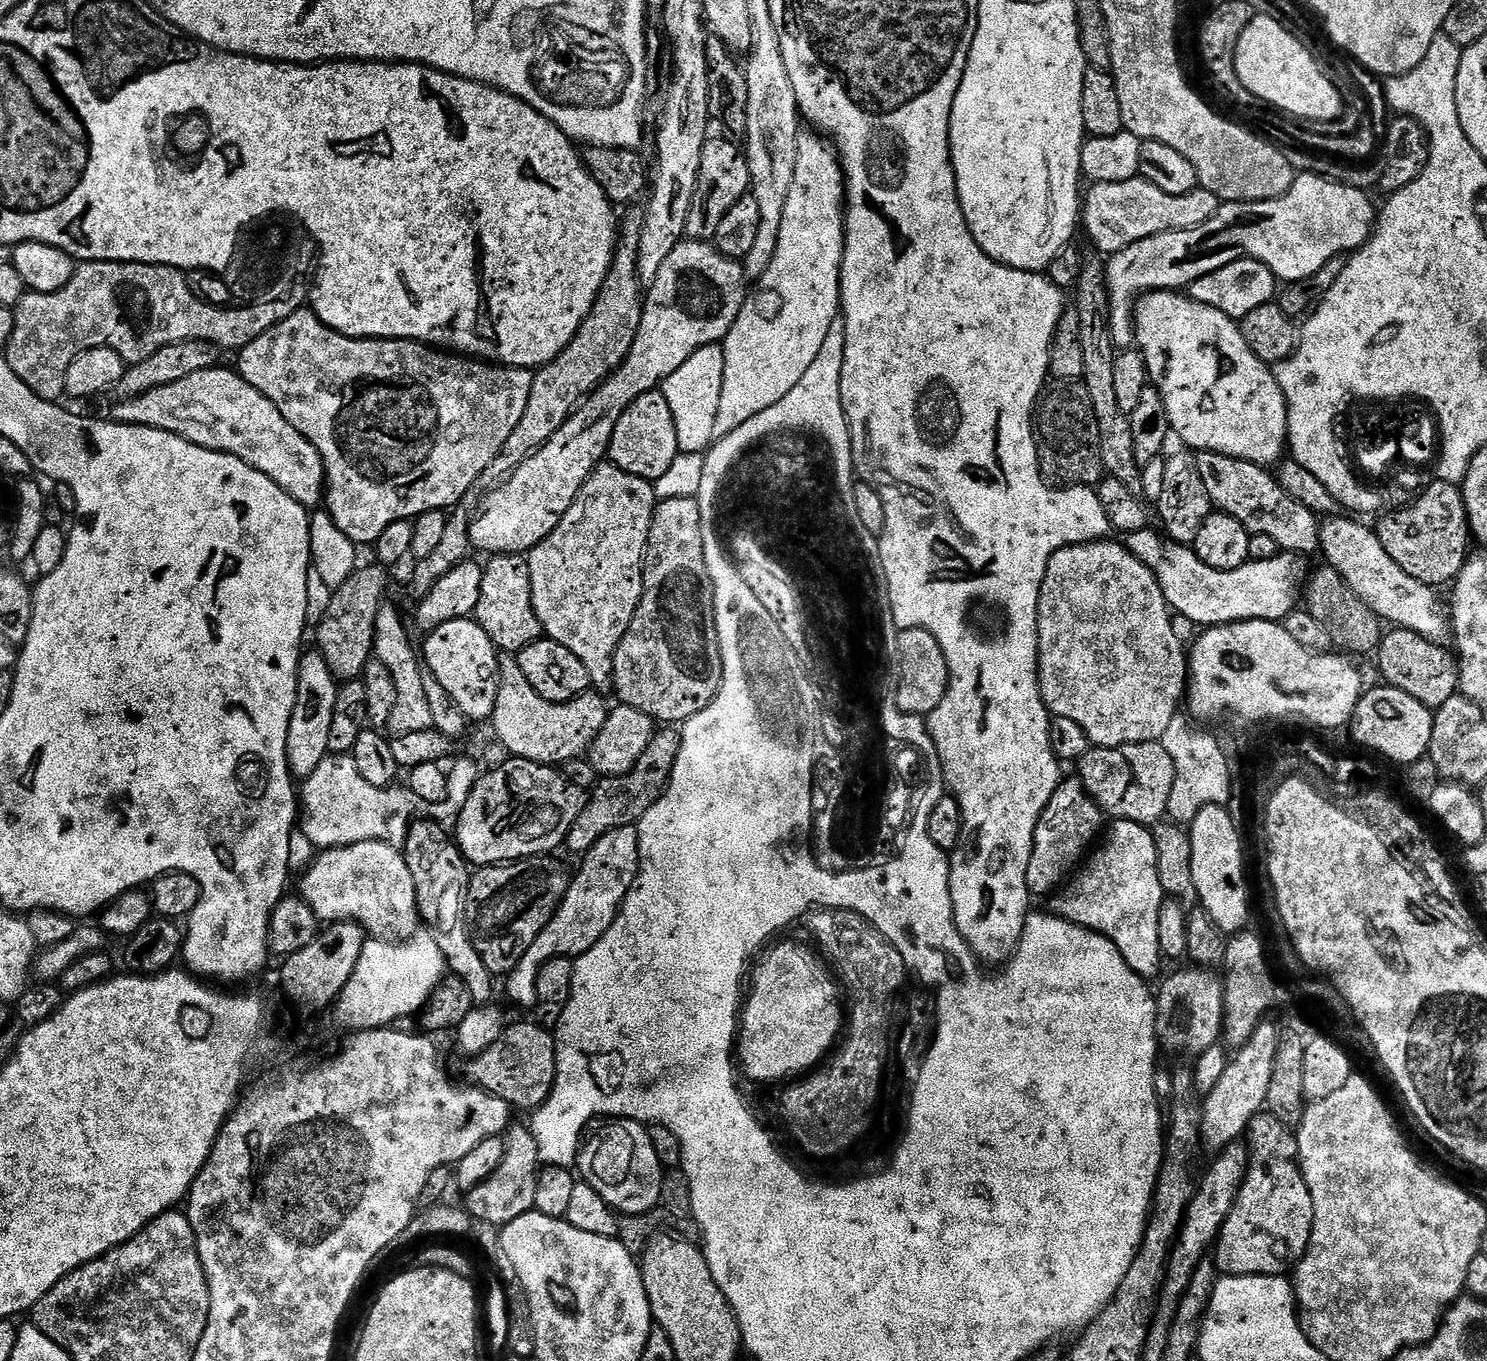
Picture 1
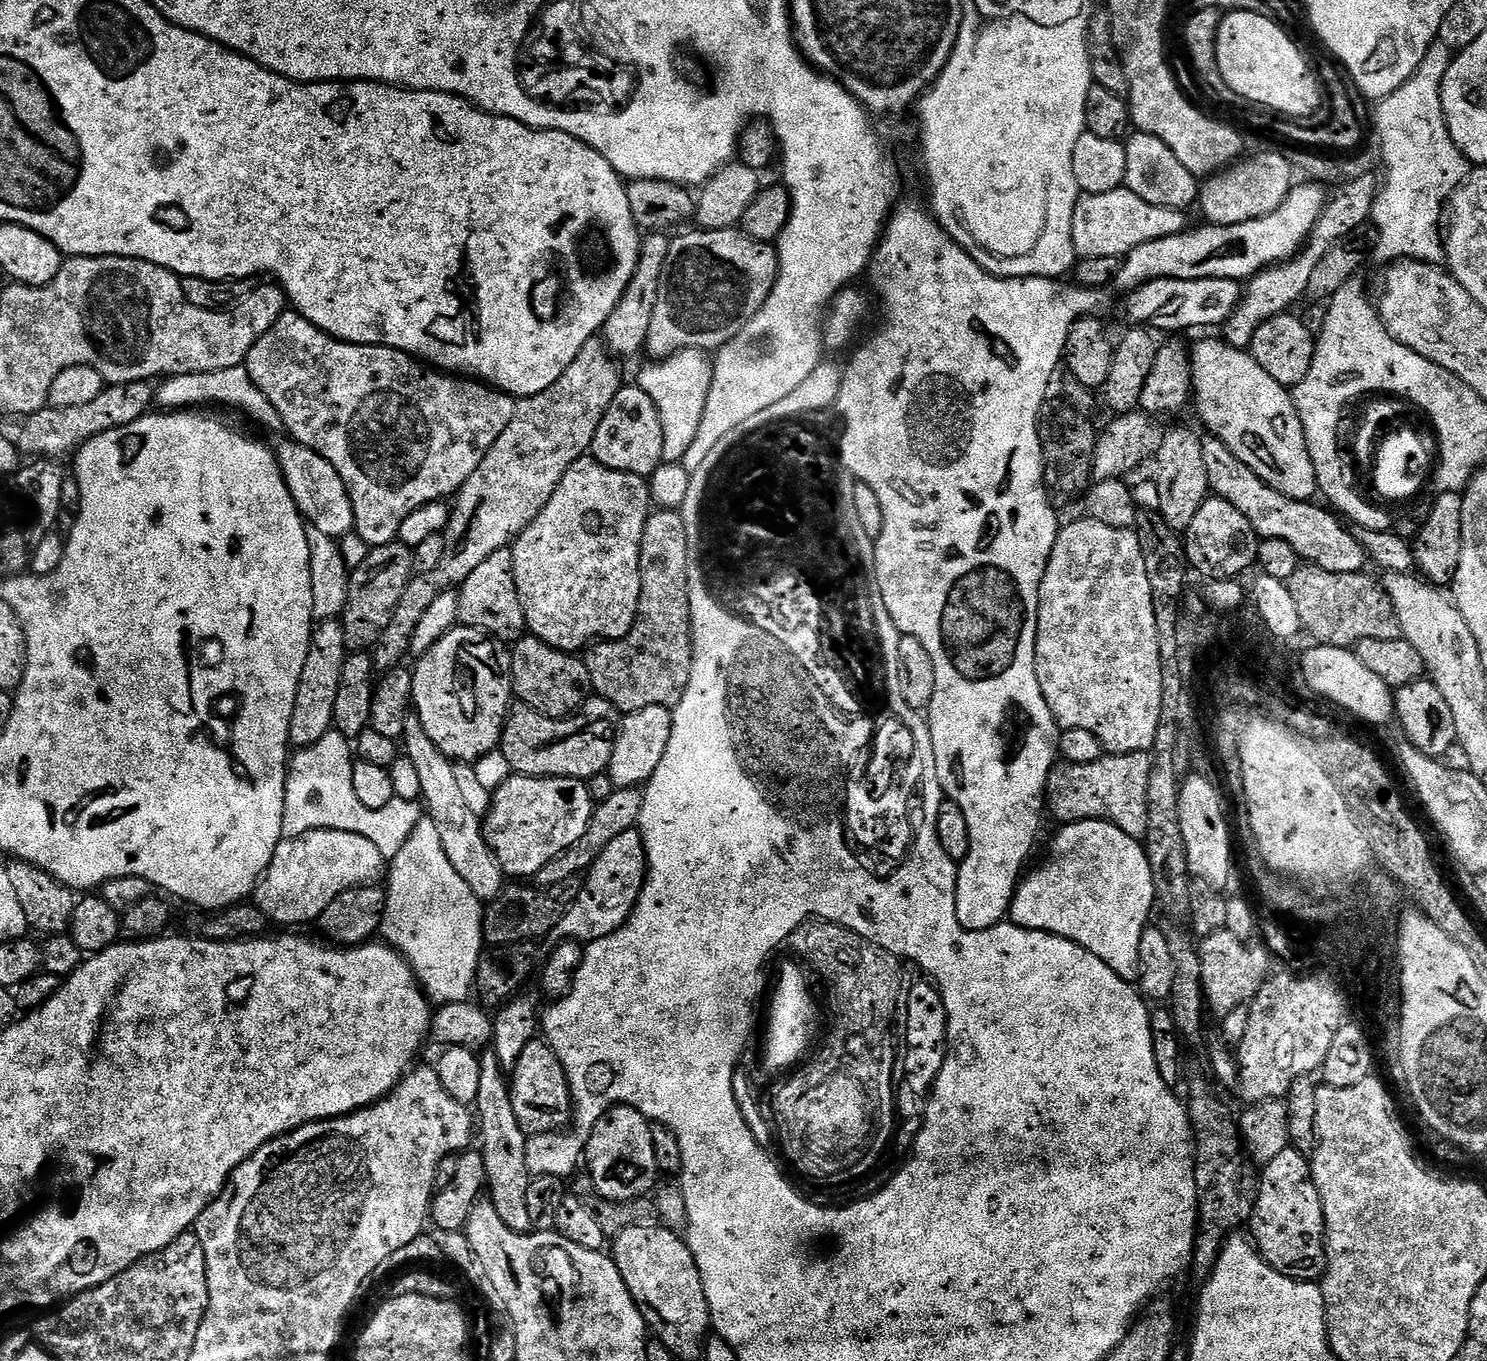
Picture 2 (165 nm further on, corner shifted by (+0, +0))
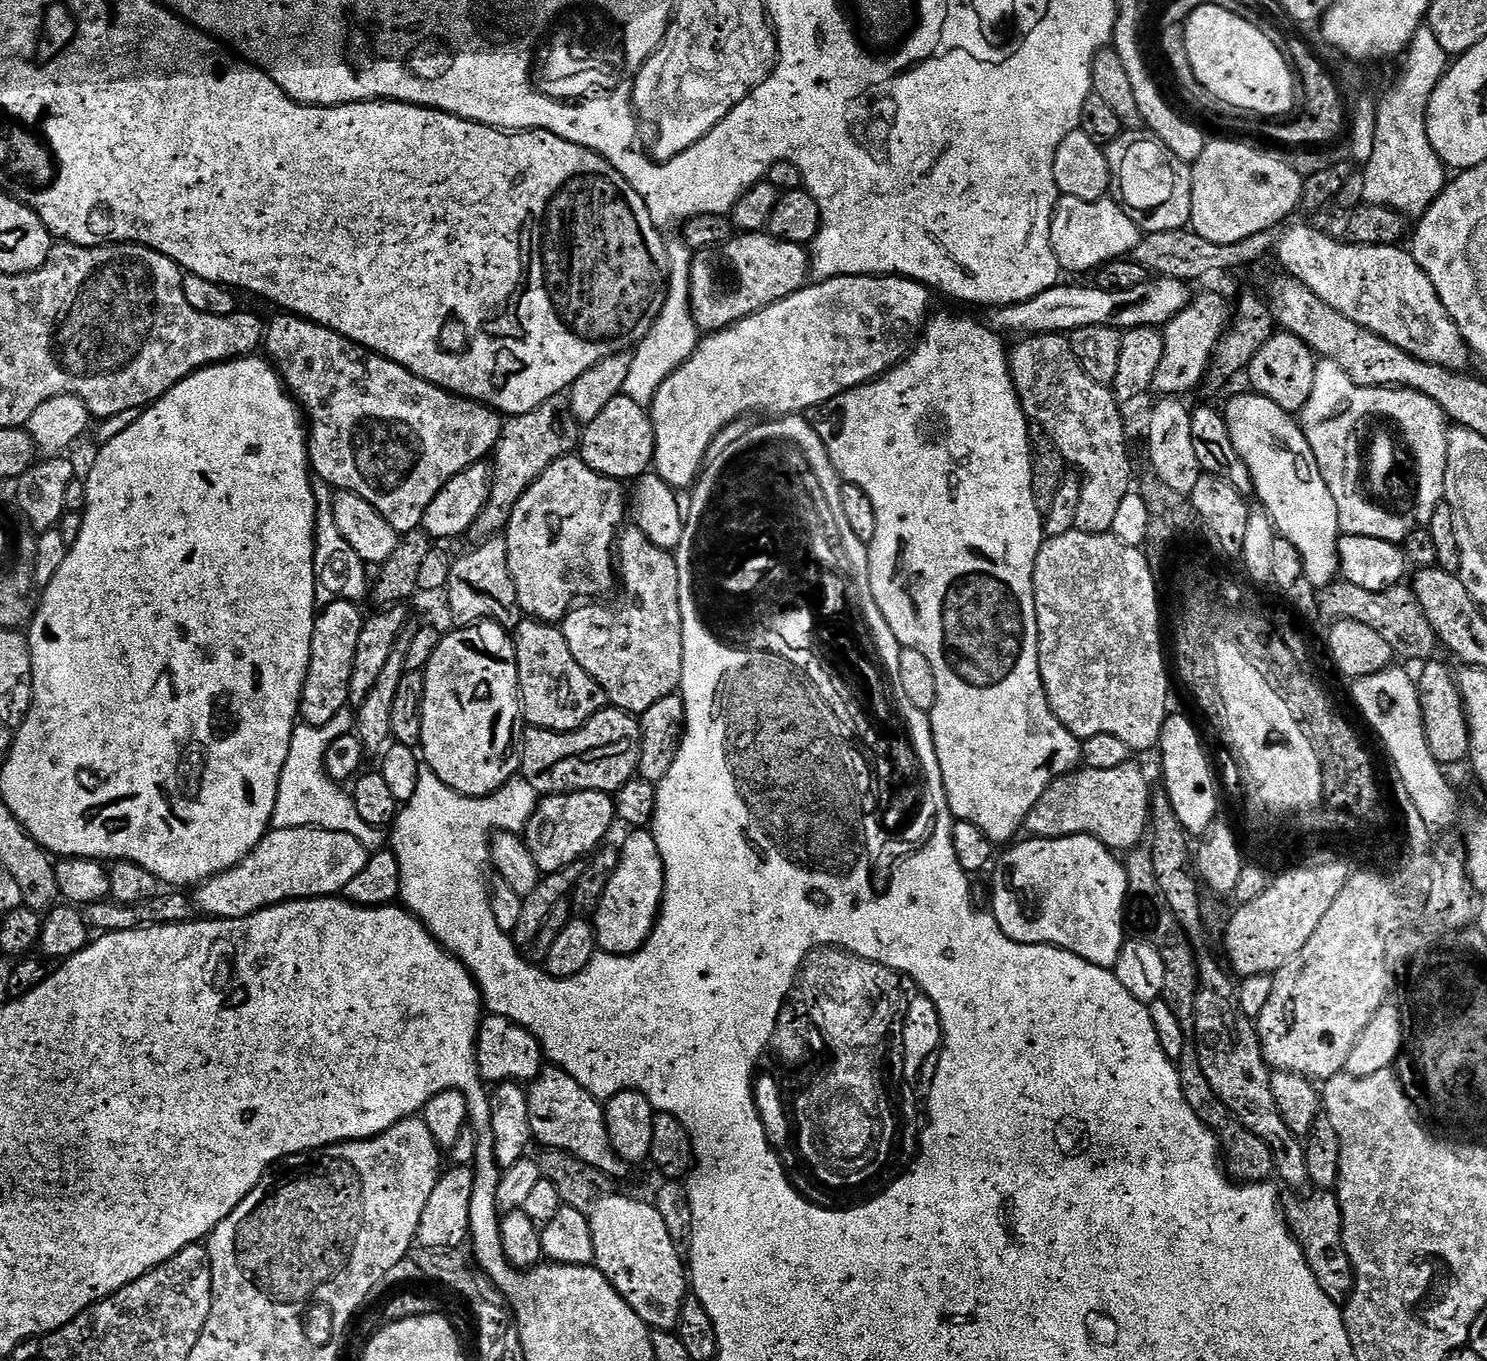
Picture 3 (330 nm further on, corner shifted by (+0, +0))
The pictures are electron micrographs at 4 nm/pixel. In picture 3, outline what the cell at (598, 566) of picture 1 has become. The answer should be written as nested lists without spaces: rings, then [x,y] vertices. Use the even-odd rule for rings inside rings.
[[[576,454],[555,460],[530,485],[526,494],[518,498],[508,519],[506,539],[510,578],[514,578],[514,590],[518,590],[521,613],[533,620],[556,624],[572,611],[577,603],[576,596],[600,598],[618,576],[614,567],[614,549],[618,529],[625,523],[623,520],[626,520],[626,488],[621,481],[590,470],[590,466]]]

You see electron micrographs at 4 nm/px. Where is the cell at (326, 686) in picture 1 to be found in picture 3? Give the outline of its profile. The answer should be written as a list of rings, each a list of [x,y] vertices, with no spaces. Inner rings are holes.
[[[340,600],[317,611],[314,638],[306,644],[310,654],[310,666],[300,695],[299,719],[305,724],[321,728],[338,715],[338,710],[349,707],[350,674],[354,674],[358,634],[362,634],[362,626],[366,619],[365,613],[360,613],[360,608],[359,603]]]

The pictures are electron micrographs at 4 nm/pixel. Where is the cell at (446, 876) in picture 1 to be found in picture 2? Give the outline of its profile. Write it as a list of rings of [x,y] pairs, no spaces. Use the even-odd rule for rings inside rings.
[[[488,1047],[481,1051],[481,1081],[478,1084],[478,1098],[474,1108],[478,1117],[478,1130],[482,1132],[480,1151],[486,1162],[488,1194],[499,1212],[499,1218],[516,1232],[529,1233],[533,1226],[530,1210],[527,1209],[529,1182],[531,1176],[526,1165],[528,1137],[521,1130],[516,1114],[515,1101],[512,1099],[511,1085],[507,1073],[501,1066],[497,1051]]]

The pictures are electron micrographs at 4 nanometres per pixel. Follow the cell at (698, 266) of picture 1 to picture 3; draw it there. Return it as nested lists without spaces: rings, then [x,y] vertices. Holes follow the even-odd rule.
[[[746,232],[717,247],[714,254],[693,255],[692,317],[696,327],[729,328],[750,312],[761,312],[765,304],[777,304],[783,297],[792,296],[805,287],[808,251],[803,244],[778,240],[764,232]]]

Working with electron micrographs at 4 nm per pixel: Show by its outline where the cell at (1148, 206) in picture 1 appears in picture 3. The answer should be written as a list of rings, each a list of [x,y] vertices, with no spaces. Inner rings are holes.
[[[1061,195],[1052,215],[1050,240],[1054,254],[1065,273],[1091,273],[1112,260],[1131,257],[1140,241],[1142,229],[1136,225],[1128,209],[1113,200],[1105,198],[1086,202],[1082,198]]]

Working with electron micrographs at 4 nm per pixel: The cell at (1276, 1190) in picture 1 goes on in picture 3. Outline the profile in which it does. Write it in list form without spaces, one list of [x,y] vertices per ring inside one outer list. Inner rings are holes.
[[[1312,1190],[1305,1200],[1300,1200],[1292,1209],[1287,1209],[1286,1223],[1299,1242],[1300,1249],[1304,1251],[1304,1257],[1314,1278],[1318,1278],[1322,1294],[1326,1294],[1326,1298],[1338,1305],[1347,1304],[1356,1285],[1356,1275],[1350,1262],[1350,1254],[1346,1254],[1340,1204],[1335,1195],[1328,1190]]]

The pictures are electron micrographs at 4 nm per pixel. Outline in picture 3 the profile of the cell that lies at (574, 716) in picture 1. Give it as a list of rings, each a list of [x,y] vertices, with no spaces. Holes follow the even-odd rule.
[[[611,706],[602,709],[573,732],[551,732],[525,727],[522,732],[520,772],[538,794],[562,792],[616,793],[637,775],[640,767],[640,721],[631,712]]]

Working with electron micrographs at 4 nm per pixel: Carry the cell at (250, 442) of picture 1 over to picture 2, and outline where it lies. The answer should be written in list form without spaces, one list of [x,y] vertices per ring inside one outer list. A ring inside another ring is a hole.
[[[291,438],[281,439],[280,445],[275,445],[276,461],[280,463],[280,472],[284,475],[286,486],[298,506],[305,521],[318,526],[323,534],[341,538],[351,533],[356,527],[354,522],[354,506],[350,502],[350,494],[334,466],[322,458],[314,450],[302,446]]]

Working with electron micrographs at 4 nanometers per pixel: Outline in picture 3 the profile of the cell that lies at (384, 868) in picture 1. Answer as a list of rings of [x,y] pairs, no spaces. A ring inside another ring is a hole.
[[[278,828],[269,831],[230,871],[219,872],[199,885],[194,899],[197,909],[207,917],[233,920],[288,900],[335,896],[362,871],[369,855],[362,842],[350,834],[321,828]]]

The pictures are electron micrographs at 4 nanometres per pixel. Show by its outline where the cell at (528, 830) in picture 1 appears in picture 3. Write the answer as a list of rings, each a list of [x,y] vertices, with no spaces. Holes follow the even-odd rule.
[[[562,792],[544,796],[537,803],[534,814],[524,825],[522,837],[541,873],[561,872],[566,866],[595,853],[605,843],[604,835],[616,823],[616,802],[609,793]]]

